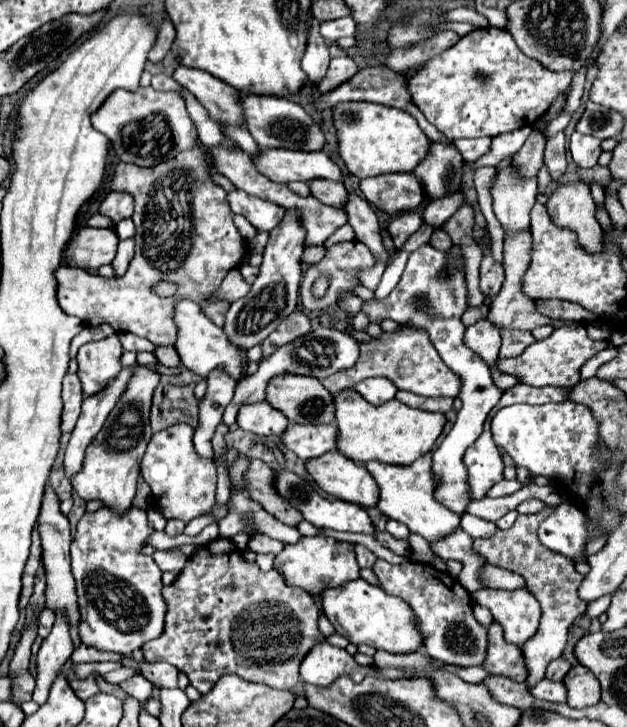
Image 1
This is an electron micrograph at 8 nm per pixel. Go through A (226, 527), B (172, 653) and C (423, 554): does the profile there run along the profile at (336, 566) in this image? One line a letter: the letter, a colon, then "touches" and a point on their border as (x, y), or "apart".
A: touches (294, 542)
B: touches (292, 585)
C: apart

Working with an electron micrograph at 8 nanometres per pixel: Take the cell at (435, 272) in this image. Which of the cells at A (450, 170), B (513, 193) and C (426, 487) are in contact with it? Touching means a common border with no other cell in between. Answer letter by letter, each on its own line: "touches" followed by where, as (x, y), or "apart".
A: apart
B: apart
C: touches (444, 505)

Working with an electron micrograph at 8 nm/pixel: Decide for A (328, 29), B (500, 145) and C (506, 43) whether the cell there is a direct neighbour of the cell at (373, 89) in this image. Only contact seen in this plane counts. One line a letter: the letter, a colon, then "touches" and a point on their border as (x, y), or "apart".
A: apart
B: apart
C: touches (422, 112)

